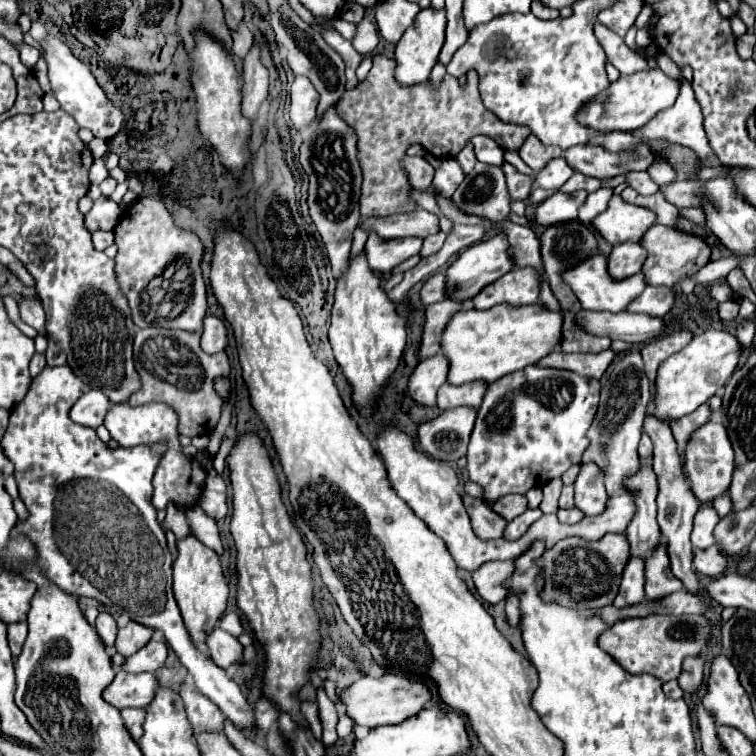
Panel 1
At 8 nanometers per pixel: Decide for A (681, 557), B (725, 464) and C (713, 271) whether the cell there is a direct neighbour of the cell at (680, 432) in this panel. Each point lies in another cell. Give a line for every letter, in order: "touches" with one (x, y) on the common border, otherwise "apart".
A: touches (675, 440)
B: touches (690, 436)
C: apart

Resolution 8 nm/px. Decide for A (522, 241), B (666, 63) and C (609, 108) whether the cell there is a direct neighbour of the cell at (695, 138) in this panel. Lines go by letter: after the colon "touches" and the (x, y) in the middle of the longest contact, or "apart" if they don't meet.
A: apart
B: touches (680, 75)
C: touches (663, 109)

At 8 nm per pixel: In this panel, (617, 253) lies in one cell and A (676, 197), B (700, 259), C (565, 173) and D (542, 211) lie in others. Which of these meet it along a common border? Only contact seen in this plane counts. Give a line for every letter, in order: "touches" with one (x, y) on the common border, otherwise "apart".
A: apart
B: touches (646, 256)
C: apart
D: apart

